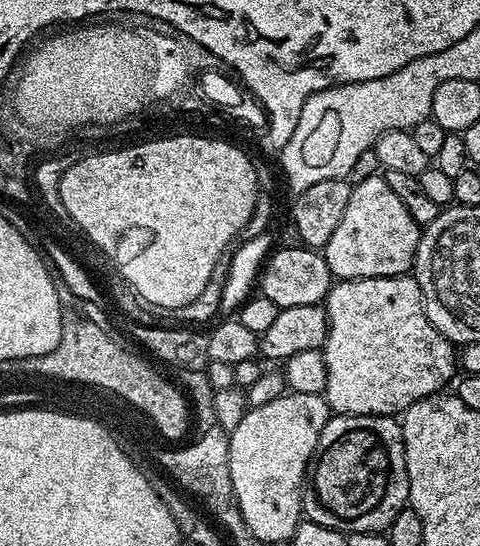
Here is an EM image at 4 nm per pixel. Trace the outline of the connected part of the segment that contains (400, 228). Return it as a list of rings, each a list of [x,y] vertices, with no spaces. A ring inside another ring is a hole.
[[[381,175],[364,178],[364,182],[351,187],[344,218],[340,218],[340,226],[336,226],[332,238],[328,238],[326,243],[324,255],[330,267],[330,275],[338,280],[407,275],[414,267],[414,255],[418,249],[419,235],[419,224],[414,221],[412,214],[408,214],[408,210],[404,210],[404,202],[400,202],[400,198],[388,186],[388,182]]]

